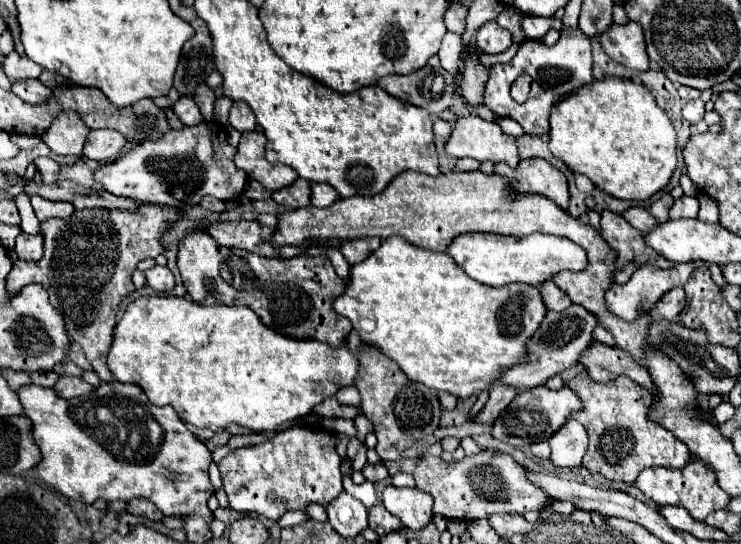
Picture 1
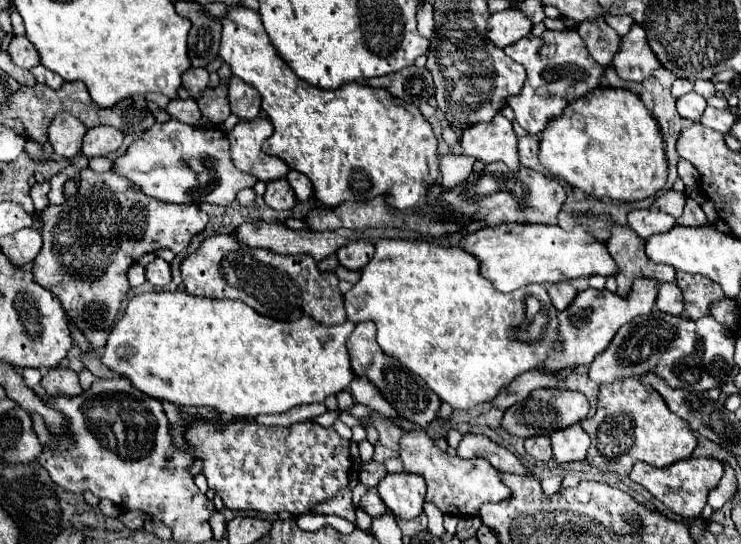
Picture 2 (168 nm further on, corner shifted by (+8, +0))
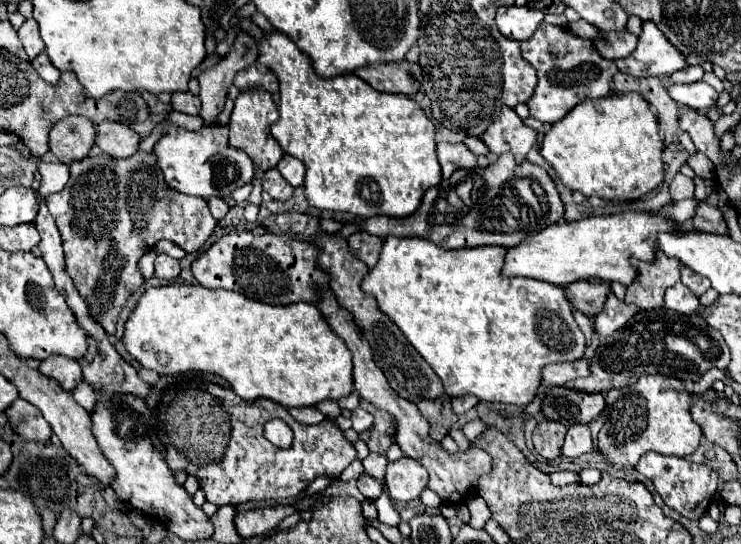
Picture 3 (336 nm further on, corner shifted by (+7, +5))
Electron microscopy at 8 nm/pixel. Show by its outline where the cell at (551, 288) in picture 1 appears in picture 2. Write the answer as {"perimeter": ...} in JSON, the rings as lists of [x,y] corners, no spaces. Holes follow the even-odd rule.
{"perimeter":[[[559,282],[559,286],[549,286],[547,292],[549,292],[553,306],[557,310],[565,310],[571,304],[571,300],[577,296],[579,290],[575,286],[571,286],[569,282]]]}

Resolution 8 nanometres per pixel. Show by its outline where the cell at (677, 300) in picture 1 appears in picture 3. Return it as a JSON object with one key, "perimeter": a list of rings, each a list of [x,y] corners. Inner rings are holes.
{"perimeter":[[[676,283],[676,285],[672,285],[666,291],[666,303],[664,303],[664,307],[670,309],[670,311],[682,313],[682,315],[692,315],[692,313],[698,311],[700,299],[696,295],[692,295],[686,285]]]}

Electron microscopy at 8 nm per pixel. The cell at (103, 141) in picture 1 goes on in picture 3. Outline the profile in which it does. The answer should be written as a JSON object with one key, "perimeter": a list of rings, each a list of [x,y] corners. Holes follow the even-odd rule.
{"perimeter":[[[104,121],[104,123],[98,125],[96,145],[104,153],[110,153],[112,157],[130,157],[130,155],[134,155],[138,151],[138,143],[140,143],[140,135],[124,123]]]}

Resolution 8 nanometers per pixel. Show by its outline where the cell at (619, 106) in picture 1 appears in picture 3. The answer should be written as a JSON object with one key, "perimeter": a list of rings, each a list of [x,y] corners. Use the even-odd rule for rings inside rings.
{"perimeter":[[[638,93],[612,95],[600,101],[588,99],[576,105],[576,109],[568,113],[568,117],[554,123],[552,129],[544,135],[540,153],[552,165],[552,169],[568,189],[580,191],[586,197],[596,195],[600,199],[636,201],[642,195],[656,189],[658,185],[662,185],[664,179],[664,163],[660,157],[662,141],[658,135],[658,121],[650,111],[650,105]]]}

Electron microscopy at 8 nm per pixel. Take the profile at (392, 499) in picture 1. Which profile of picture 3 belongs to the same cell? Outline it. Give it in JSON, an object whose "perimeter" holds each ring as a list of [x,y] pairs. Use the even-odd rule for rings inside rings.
{"perimeter":[[[402,457],[398,461],[388,463],[384,483],[388,487],[390,497],[396,501],[418,499],[428,483],[428,471],[416,459]]]}

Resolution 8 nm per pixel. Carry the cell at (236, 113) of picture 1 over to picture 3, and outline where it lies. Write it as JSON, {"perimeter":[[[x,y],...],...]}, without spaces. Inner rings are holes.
{"perimeter":[[[252,63],[250,67],[246,67],[246,69],[242,69],[242,71],[236,73],[234,85],[238,89],[250,89],[250,87],[262,85],[270,93],[276,93],[278,91],[276,75],[266,65],[256,65],[256,63]]]}

